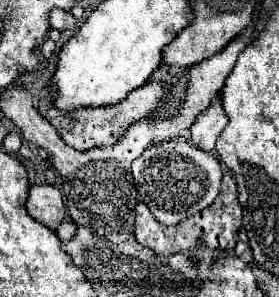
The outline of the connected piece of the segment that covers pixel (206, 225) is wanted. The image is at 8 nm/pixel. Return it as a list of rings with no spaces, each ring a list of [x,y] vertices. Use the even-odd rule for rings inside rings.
[[[224,173],[222,189],[220,189],[216,201],[208,209],[180,221],[174,227],[158,225],[158,221],[152,217],[150,209],[144,203],[136,205],[136,225],[134,225],[136,241],[144,247],[154,249],[160,255],[174,255],[178,251],[192,251],[192,249],[196,249],[196,243],[202,241],[206,247],[210,247],[212,255],[218,257],[222,251],[234,251],[240,229],[242,229],[242,207],[238,203],[238,187],[236,187],[232,173]]]

